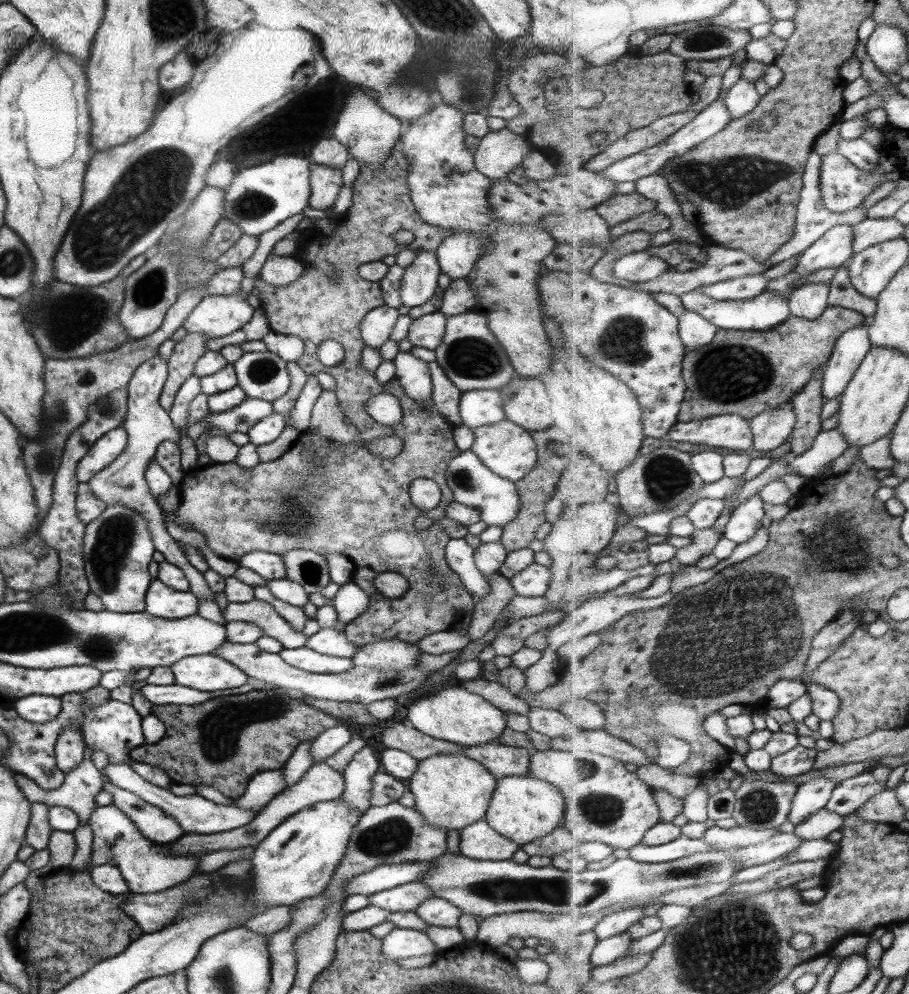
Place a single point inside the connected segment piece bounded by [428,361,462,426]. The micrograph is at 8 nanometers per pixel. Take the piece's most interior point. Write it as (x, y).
(446, 396)

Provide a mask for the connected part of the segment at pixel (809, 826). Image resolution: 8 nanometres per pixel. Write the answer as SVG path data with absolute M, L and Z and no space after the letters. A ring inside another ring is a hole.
M826 808L818 810L813 816L807 817L801 824L794 827L792 833L803 840L826 839L830 831L839 831L844 818L837 813L831 813Z

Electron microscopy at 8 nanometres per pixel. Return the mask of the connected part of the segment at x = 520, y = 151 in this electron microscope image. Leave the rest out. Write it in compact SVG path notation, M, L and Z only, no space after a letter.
M509 129L488 132L473 153L475 170L490 182L505 180L507 174L520 166L523 158L533 150L526 134L517 135Z

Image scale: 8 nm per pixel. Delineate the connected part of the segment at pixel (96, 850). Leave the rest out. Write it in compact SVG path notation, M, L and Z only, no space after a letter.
M97 806L91 812L87 824L92 830L92 843L89 869L112 862L123 877L129 893L147 894L162 892L167 888L185 883L196 873L198 858L206 854L197 851L175 856L166 851L163 843L149 840L116 806Z

